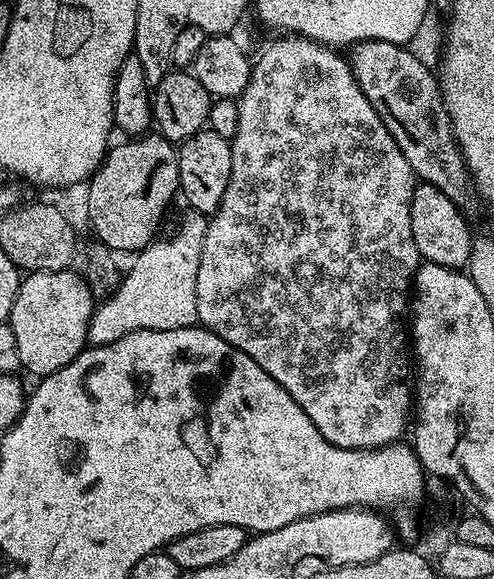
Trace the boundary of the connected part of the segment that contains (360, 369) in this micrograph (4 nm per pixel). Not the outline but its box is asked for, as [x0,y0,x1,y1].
[196,38,422,448]

